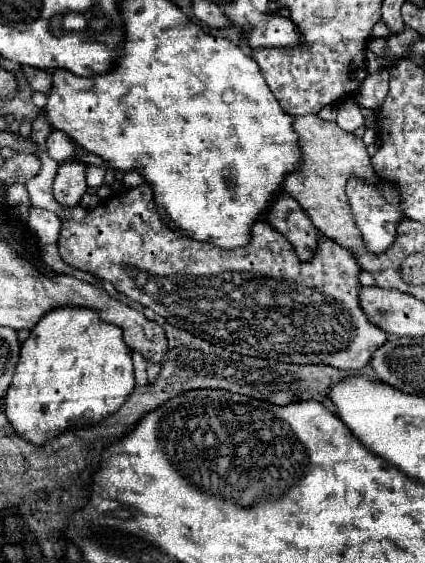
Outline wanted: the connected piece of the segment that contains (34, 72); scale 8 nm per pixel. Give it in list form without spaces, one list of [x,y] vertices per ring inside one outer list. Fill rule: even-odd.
[[[22,66],[22,74],[28,80],[28,84],[32,86],[32,90],[48,92],[52,86],[52,72],[50,70],[42,70],[42,68],[34,68],[34,66]]]

